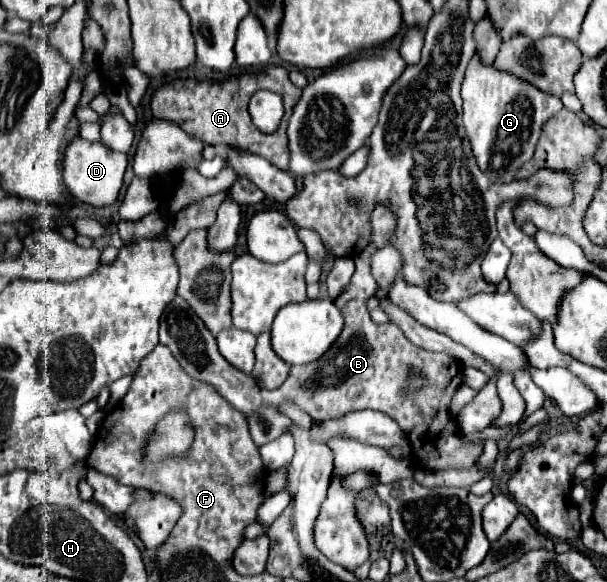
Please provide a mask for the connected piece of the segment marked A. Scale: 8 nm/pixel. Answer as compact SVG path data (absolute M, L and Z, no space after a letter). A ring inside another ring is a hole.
M266 66L260 72L248 72L242 76L230 76L224 82L208 82L208 80L192 80L192 78L178 78L172 82L166 82L158 86L158 90L152 94L152 114L156 118L166 118L176 122L186 134L202 140L204 144L226 144L244 148L248 152L256 152L258 156L264 156L272 164L278 164L278 168L288 170L288 120L292 116L292 110L296 102L300 100L302 90L296 88L290 78L288 70L284 66ZM256 90L272 90L284 98L284 118L280 128L266 136L262 134L248 116L248 100Z

